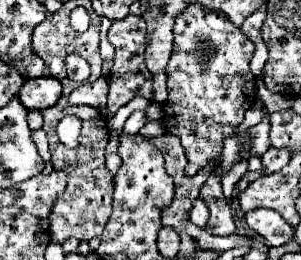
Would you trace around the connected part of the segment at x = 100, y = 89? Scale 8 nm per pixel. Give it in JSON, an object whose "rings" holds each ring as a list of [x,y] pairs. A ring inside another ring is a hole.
{"rings":[[[99,77],[95,83],[87,83],[87,93],[71,93],[69,105],[91,105],[95,109],[103,109],[107,103],[107,81]]]}

